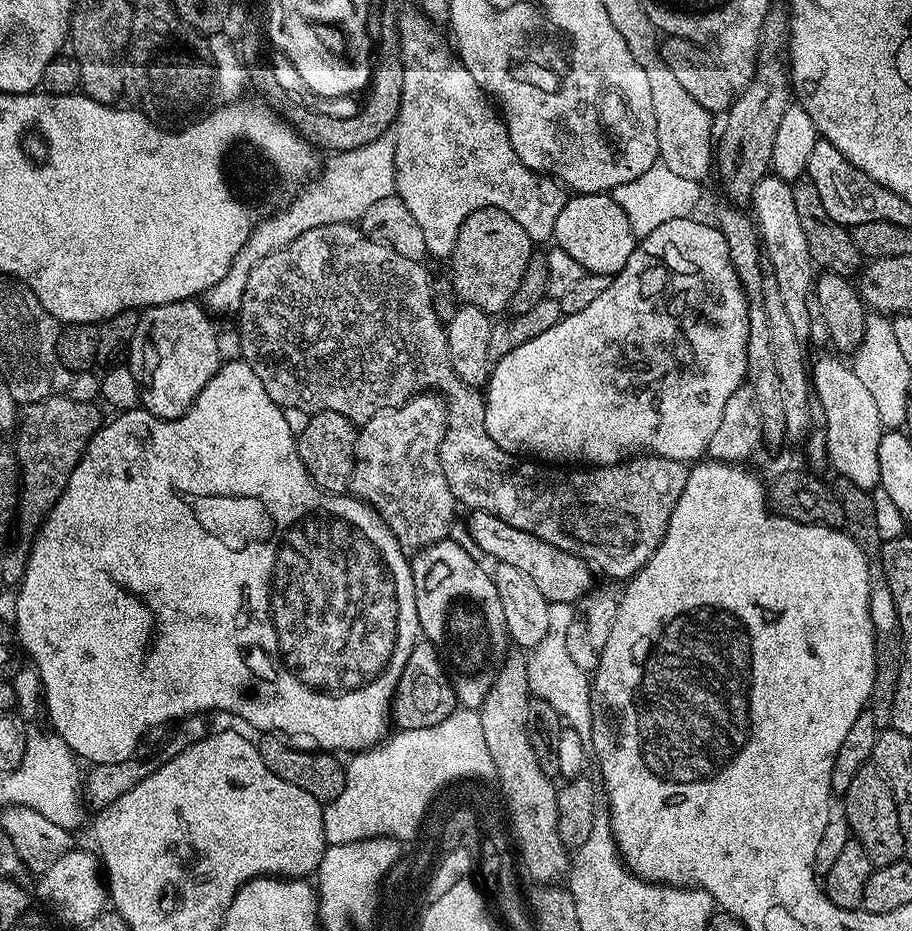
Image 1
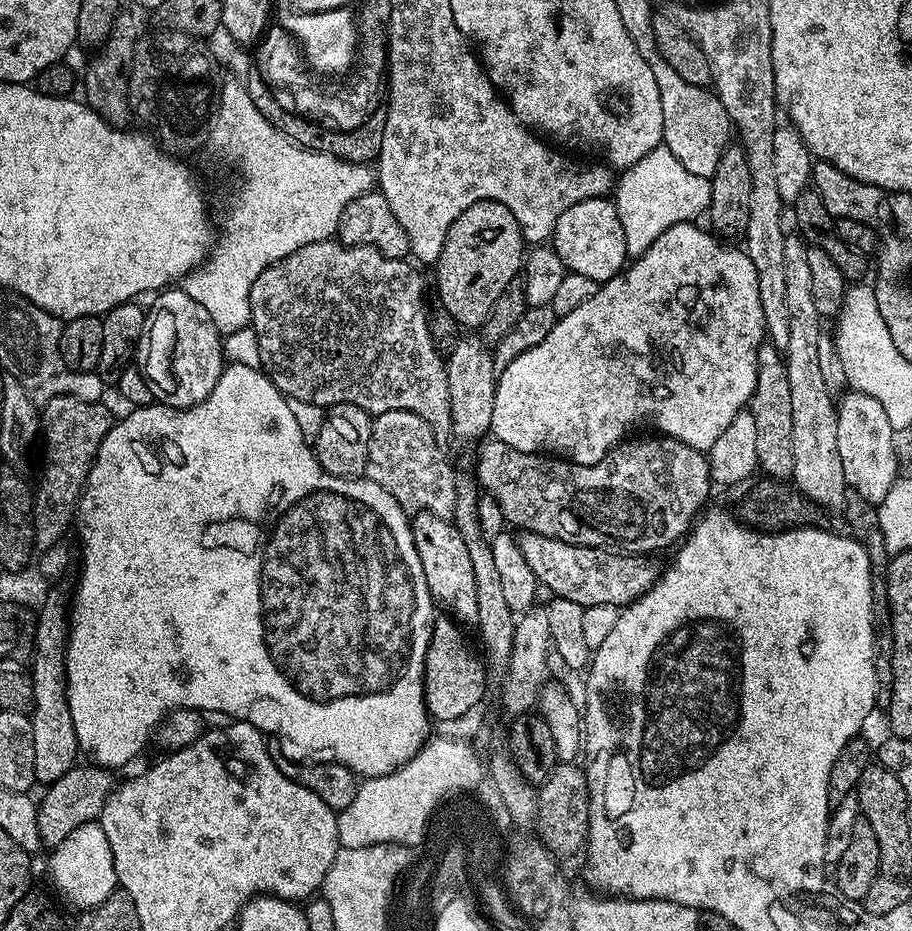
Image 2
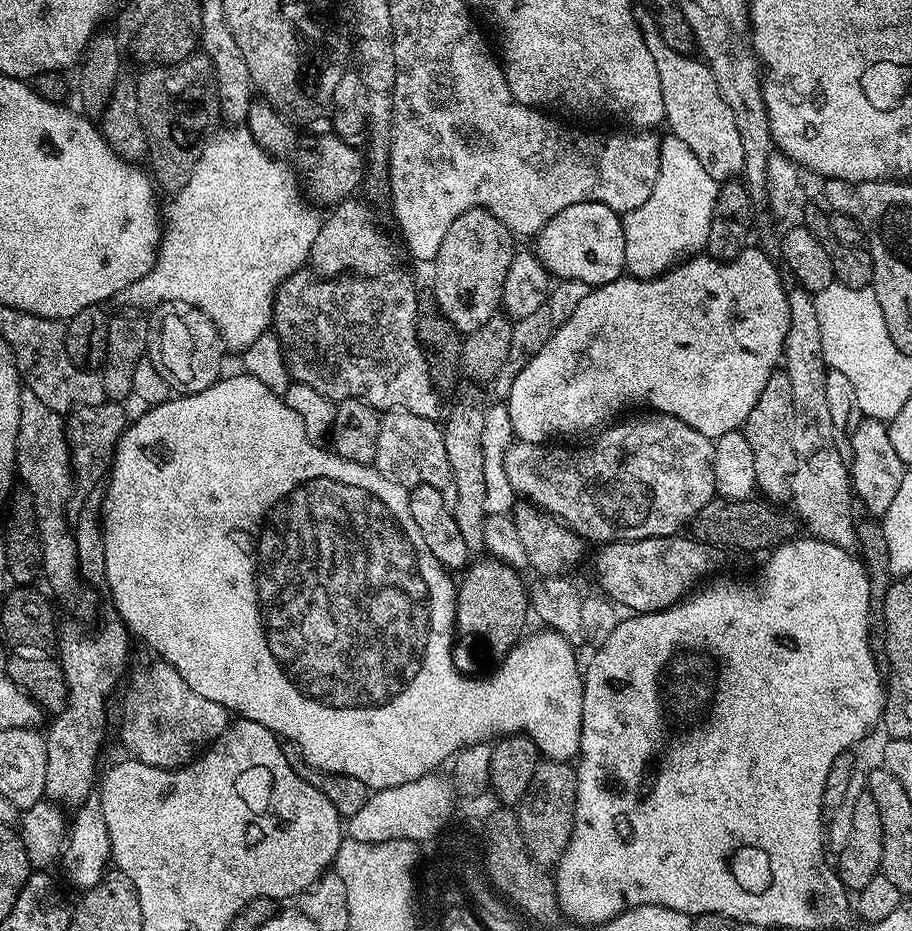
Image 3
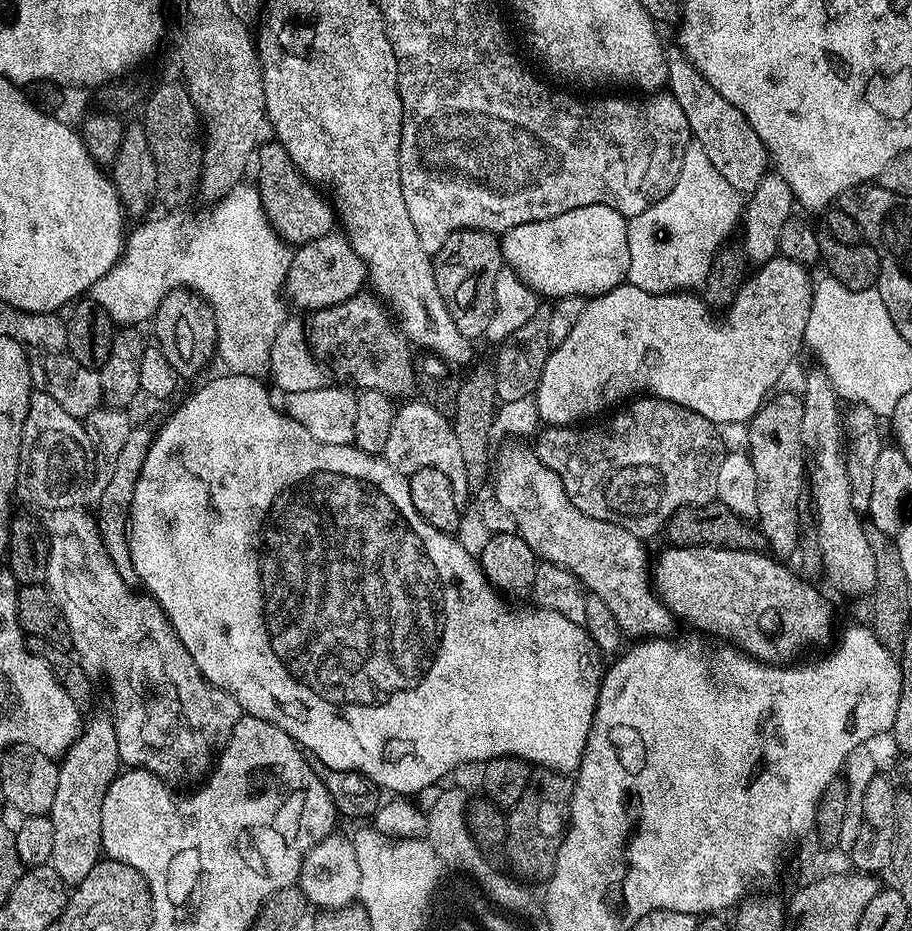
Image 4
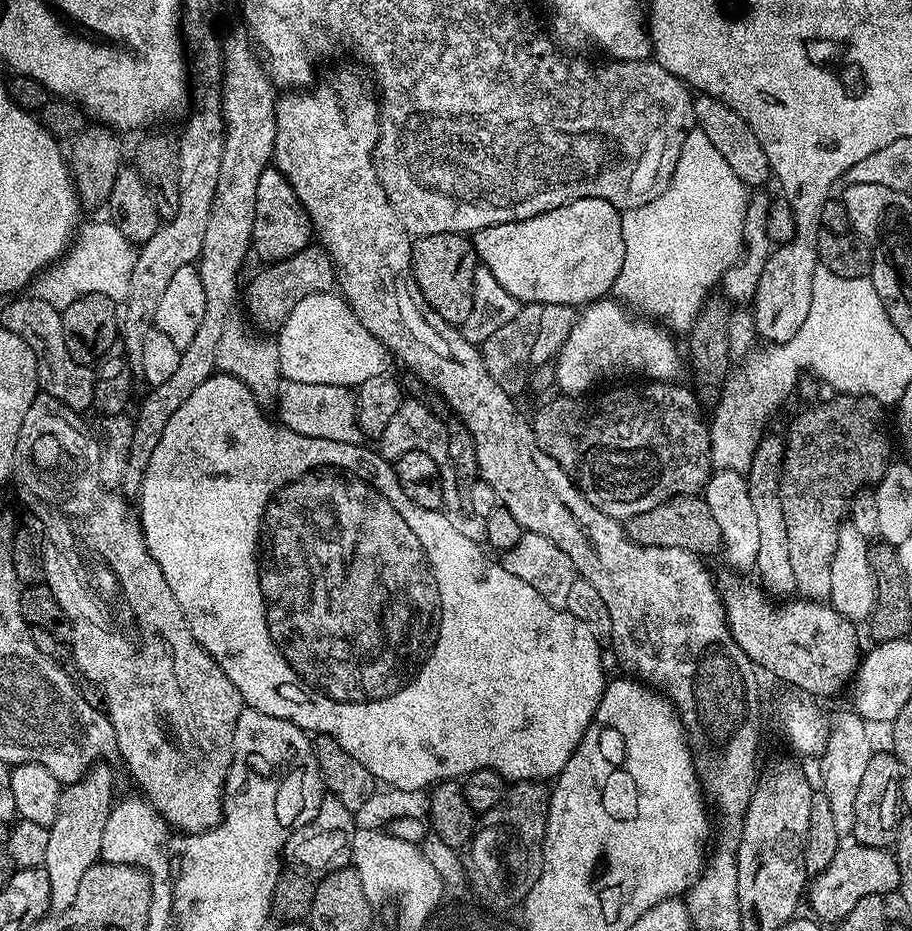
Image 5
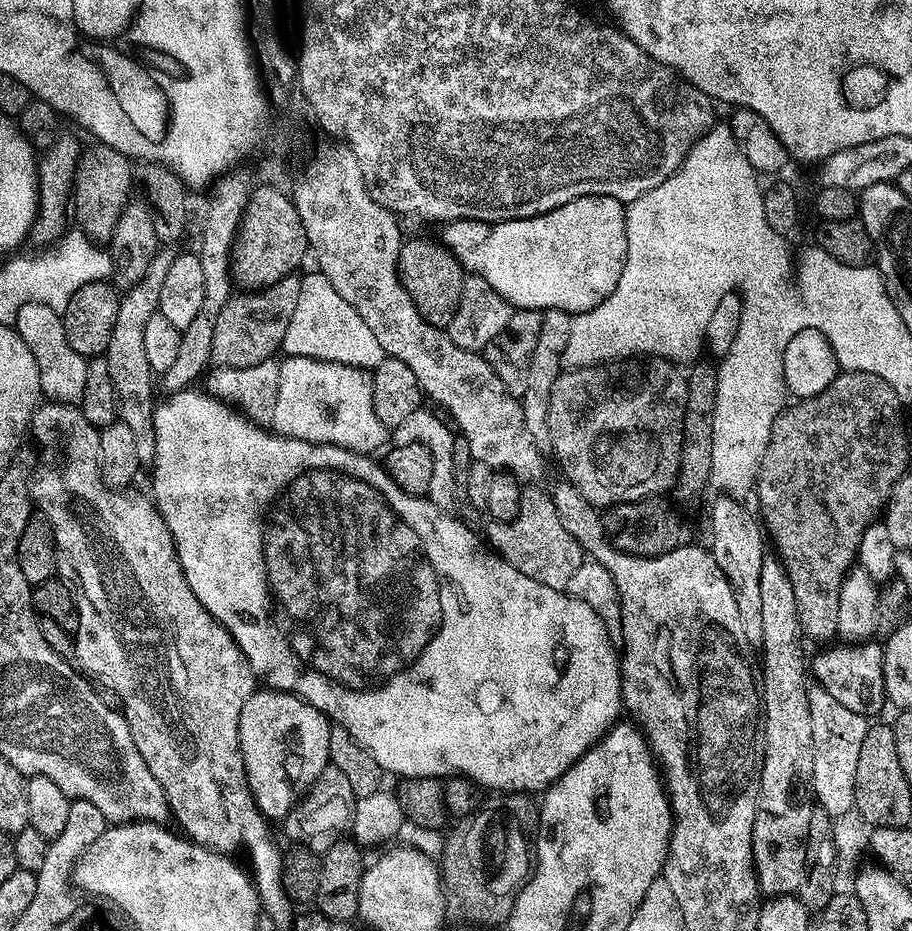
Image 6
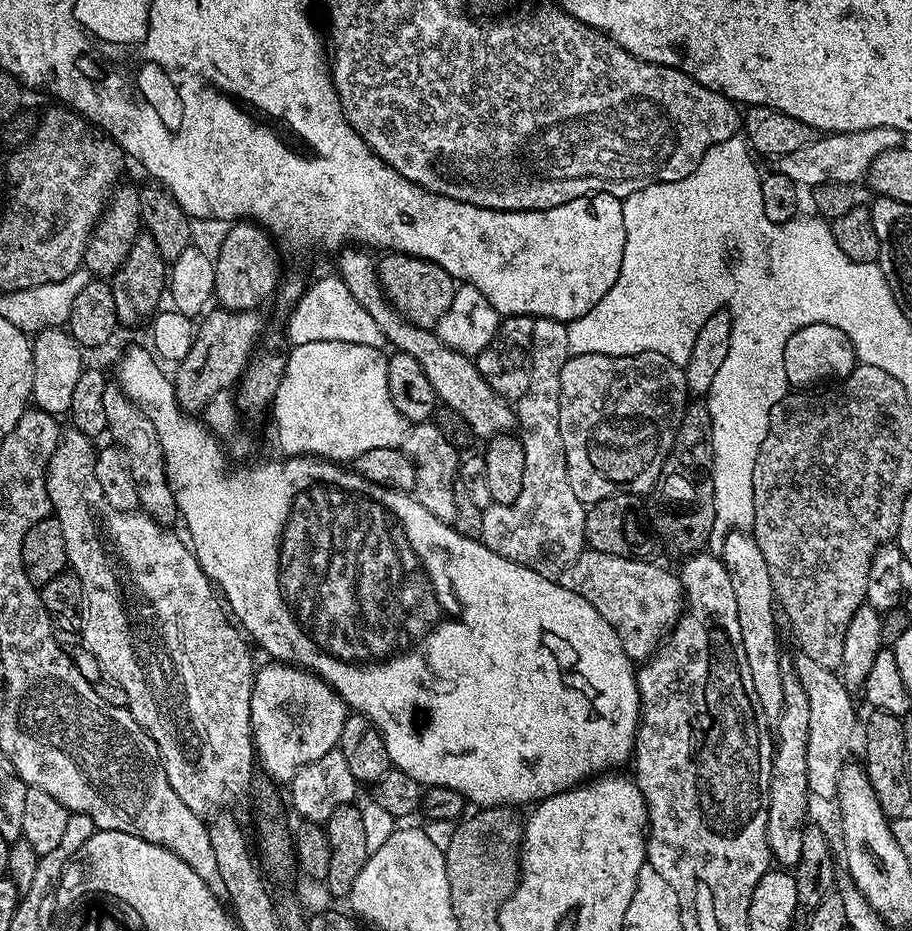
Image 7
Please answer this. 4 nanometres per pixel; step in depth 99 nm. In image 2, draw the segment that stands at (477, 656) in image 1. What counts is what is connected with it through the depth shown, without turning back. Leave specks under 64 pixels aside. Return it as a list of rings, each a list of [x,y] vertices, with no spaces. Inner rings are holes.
[[[429,512],[415,513],[411,521],[414,546],[418,550],[418,558],[422,558],[426,586],[433,601],[439,607],[441,604],[449,612],[445,613],[457,621],[475,621],[478,614],[478,594],[474,588],[474,565],[470,562],[470,550],[466,550],[466,542],[462,542],[462,534],[458,534],[455,523],[447,516]]]

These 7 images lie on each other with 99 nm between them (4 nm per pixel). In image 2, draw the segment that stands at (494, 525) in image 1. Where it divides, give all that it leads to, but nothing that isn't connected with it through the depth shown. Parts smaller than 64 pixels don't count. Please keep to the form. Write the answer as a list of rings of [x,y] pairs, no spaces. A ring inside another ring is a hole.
[[[521,531],[518,543],[522,558],[530,562],[537,585],[552,591],[553,597],[561,596],[570,602],[578,602],[584,609],[590,606],[614,606],[623,609],[646,594],[660,579],[661,565],[656,565],[651,555],[625,554],[607,547],[591,548],[586,545],[572,545],[558,538]]]

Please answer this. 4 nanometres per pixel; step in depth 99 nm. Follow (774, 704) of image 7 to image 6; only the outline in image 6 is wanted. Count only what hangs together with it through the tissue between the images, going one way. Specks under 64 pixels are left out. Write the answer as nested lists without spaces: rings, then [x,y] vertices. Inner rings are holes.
[[[720,494],[712,504],[712,557],[718,562],[722,574],[730,582],[734,602],[738,602],[738,618],[742,618],[742,634],[746,634],[749,645],[759,646],[762,642],[762,562],[766,555],[766,532],[761,521],[751,516],[740,505],[735,496]]]

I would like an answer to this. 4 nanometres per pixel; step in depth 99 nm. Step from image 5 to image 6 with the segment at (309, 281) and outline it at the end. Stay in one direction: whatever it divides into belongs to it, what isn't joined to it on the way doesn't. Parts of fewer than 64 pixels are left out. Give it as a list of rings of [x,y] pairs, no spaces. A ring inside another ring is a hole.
[[[293,274],[274,282],[269,288],[240,290],[231,295],[218,315],[214,327],[211,363],[221,368],[254,366],[270,360],[281,351],[283,338],[289,329],[290,318],[298,303],[301,277]]]

